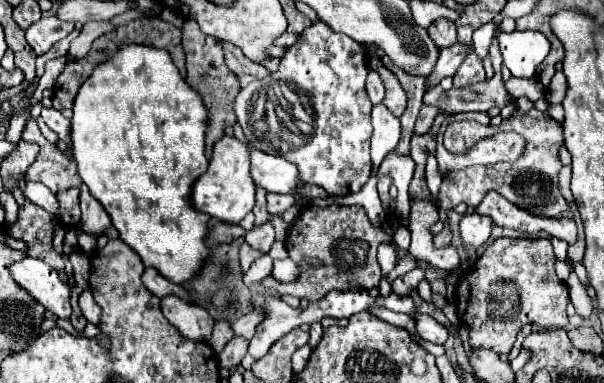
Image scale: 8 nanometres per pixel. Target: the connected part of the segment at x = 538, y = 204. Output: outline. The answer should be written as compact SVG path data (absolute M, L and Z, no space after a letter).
M516 107L514 113L508 119L504 119L500 127L496 127L496 131L516 131L524 135L526 155L522 155L522 159L518 159L518 163L512 167L508 163L498 163L494 167L466 167L460 171L452 171L442 179L440 185L440 209L454 209L460 201L468 203L470 209L476 209L488 191L498 191L518 207L526 207L526 211L534 211L536 215L560 217L564 211L568 211L568 203L558 191L558 171L562 167L558 159L558 149L564 145L562 125L558 121L546 119L536 109L520 111Z

